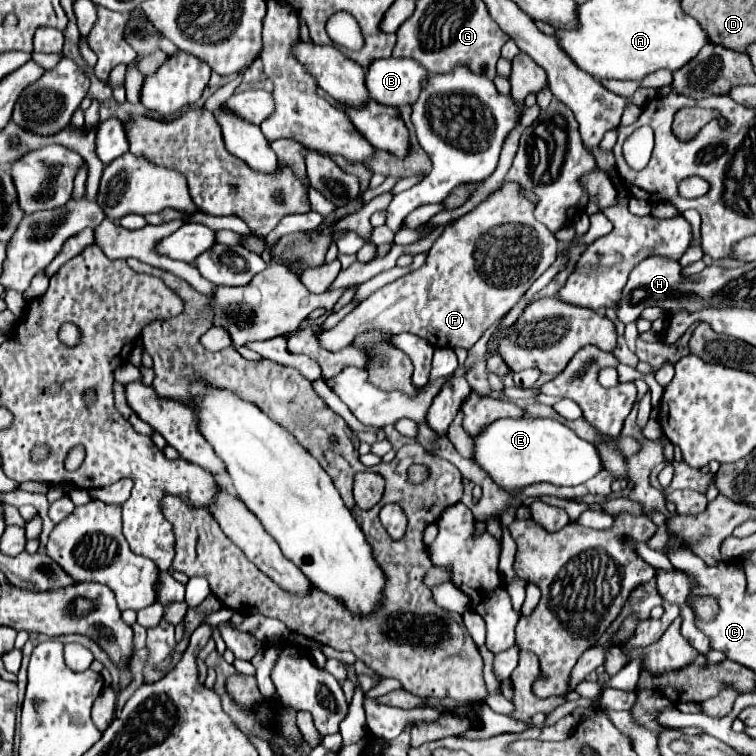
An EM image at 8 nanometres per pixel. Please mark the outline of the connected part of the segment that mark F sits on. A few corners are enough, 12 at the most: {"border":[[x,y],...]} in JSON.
{"border":[[524,188],[446,226],[426,264],[318,336],[470,348],[558,256]]}

